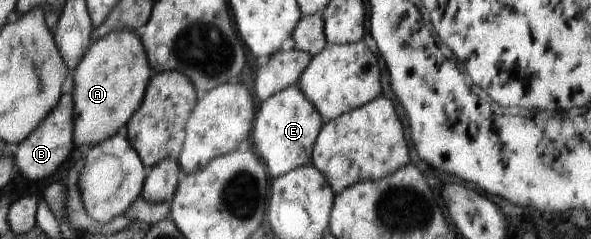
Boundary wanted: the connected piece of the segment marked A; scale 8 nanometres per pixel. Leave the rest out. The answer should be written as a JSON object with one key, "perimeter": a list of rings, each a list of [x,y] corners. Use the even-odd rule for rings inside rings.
{"perimeter":[[[113,30],[105,37],[90,43],[86,54],[79,60],[74,69],[74,145],[78,147],[85,144],[98,144],[117,134],[120,127],[125,126],[131,116],[141,107],[143,95],[151,79],[151,67],[149,65],[139,32],[131,30]]]}

